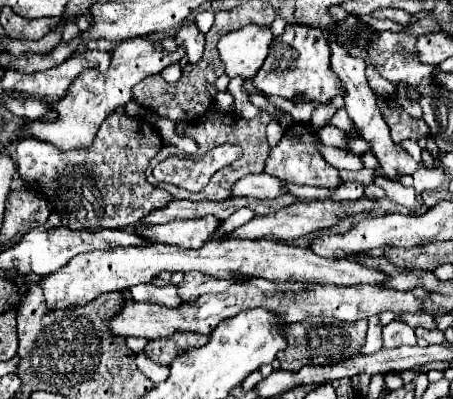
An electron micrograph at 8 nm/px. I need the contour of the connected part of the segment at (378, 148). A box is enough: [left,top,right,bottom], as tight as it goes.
[330,41,418,181]

